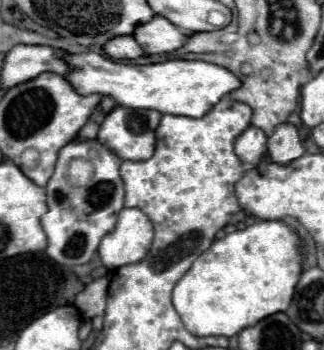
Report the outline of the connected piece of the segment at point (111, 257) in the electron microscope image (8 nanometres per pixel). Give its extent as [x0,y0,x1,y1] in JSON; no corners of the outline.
[99,209,153,269]

